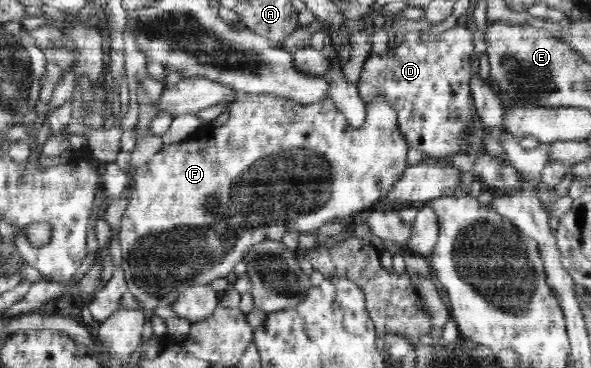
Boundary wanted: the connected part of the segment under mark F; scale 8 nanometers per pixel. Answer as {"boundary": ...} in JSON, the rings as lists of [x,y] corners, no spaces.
{"boundary":[[[240,93],[237,101],[229,107],[229,119],[221,127],[209,126],[206,123],[197,129],[190,139],[183,139],[163,147],[149,159],[145,165],[133,170],[135,189],[131,193],[131,201],[122,215],[119,229],[119,245],[121,245],[122,263],[125,283],[128,291],[137,300],[138,309],[148,314],[152,310],[171,308],[173,301],[180,295],[181,289],[197,287],[197,285],[211,284],[214,279],[227,277],[234,265],[243,259],[245,252],[252,246],[263,241],[280,241],[285,233],[295,231],[297,234],[313,232],[322,225],[327,225],[333,219],[345,217],[356,211],[370,209],[375,201],[391,189],[391,186],[403,175],[407,168],[407,152],[410,150],[404,134],[397,125],[397,111],[389,106],[384,95],[372,102],[366,111],[365,122],[362,126],[354,128],[347,123],[346,117],[332,100],[323,100],[310,105],[301,105],[295,101],[278,97],[272,94]]]}

